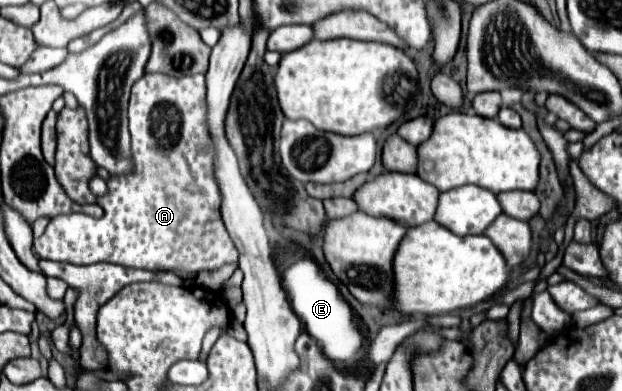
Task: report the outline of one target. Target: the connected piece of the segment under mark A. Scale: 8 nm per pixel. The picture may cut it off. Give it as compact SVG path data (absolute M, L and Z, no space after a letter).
M144 74L130 96L128 120L132 136L132 170L128 174L110 174L108 192L96 198L104 208L100 220L80 212L60 214L50 220L44 234L34 240L40 258L68 264L110 262L126 268L170 270L198 274L200 270L216 270L224 264L236 264L238 252L220 218L220 190L212 172L212 142L204 124L206 84L202 74L194 76L160 76Z

